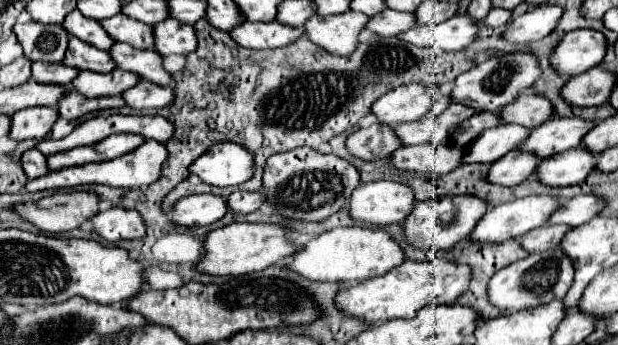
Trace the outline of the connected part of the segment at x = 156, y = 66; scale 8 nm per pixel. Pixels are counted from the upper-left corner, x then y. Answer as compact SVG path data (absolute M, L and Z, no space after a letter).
M113 44L109 48L109 56L115 62L115 66L121 70L135 72L141 78L145 78L157 86L169 86L171 74L163 70L163 66L161 66L163 58L157 56L157 52L135 50L135 48L129 48L127 44Z

